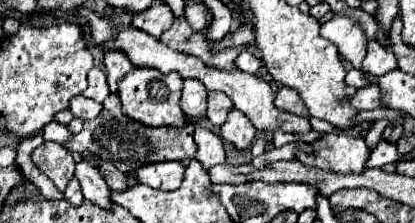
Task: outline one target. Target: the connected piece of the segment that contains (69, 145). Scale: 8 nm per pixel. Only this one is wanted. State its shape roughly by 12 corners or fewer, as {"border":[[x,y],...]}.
{"border":[[111,94],[63,146],[121,172],[193,158],[195,122],[147,128]]}

